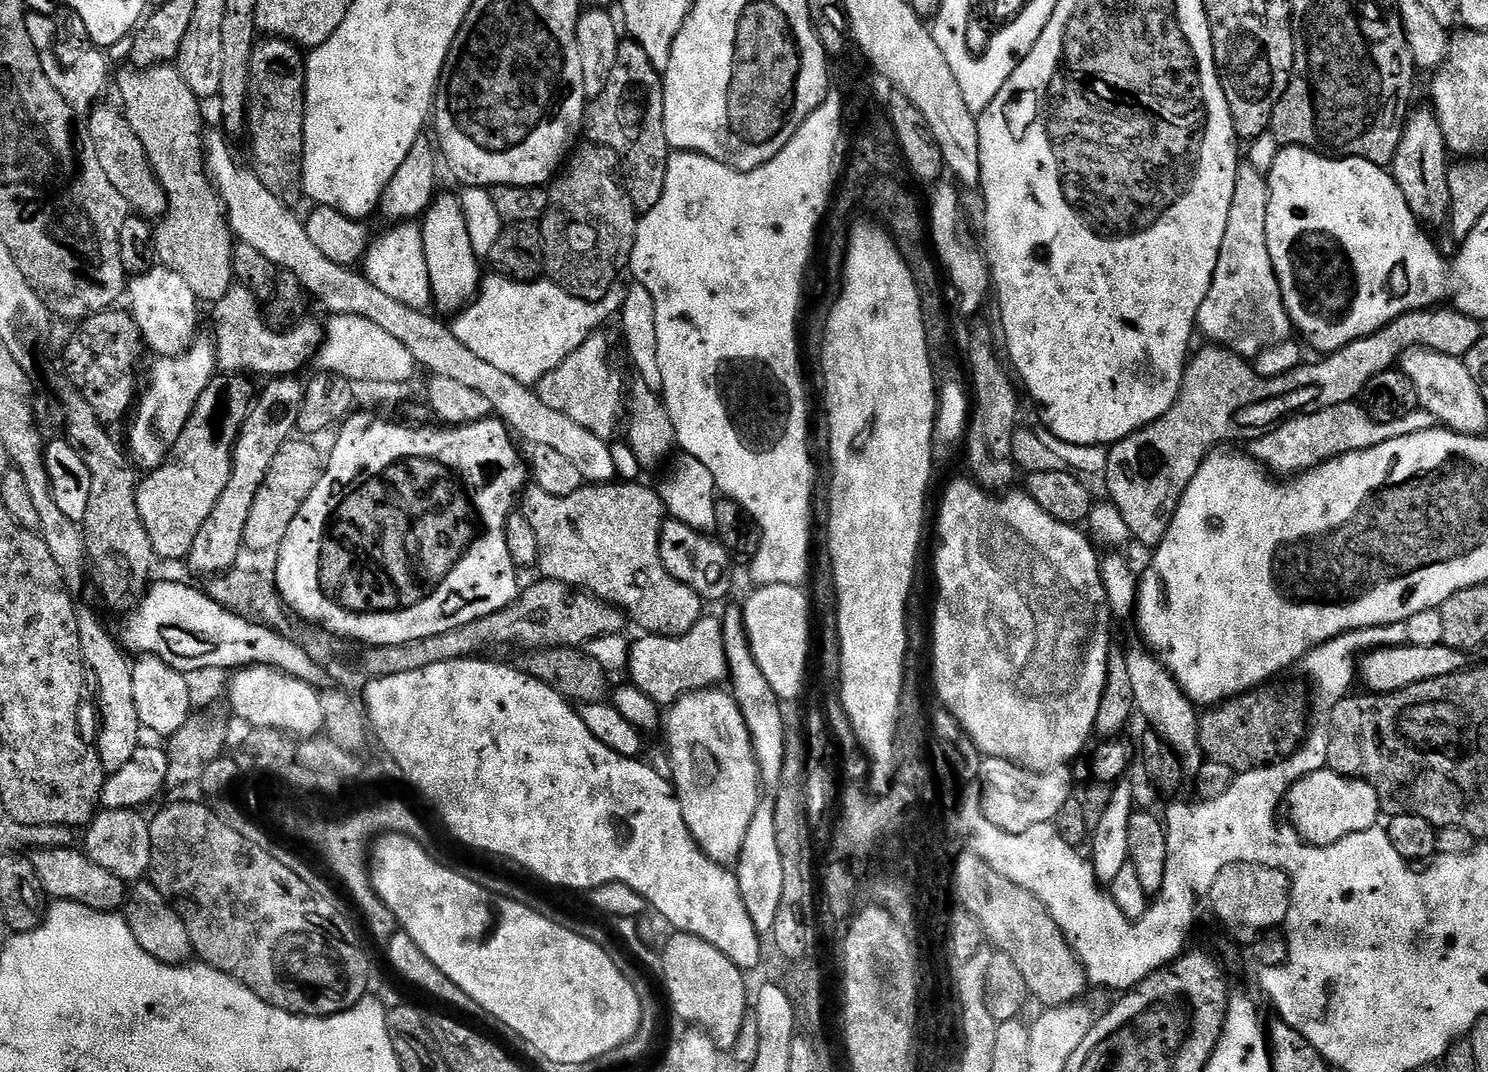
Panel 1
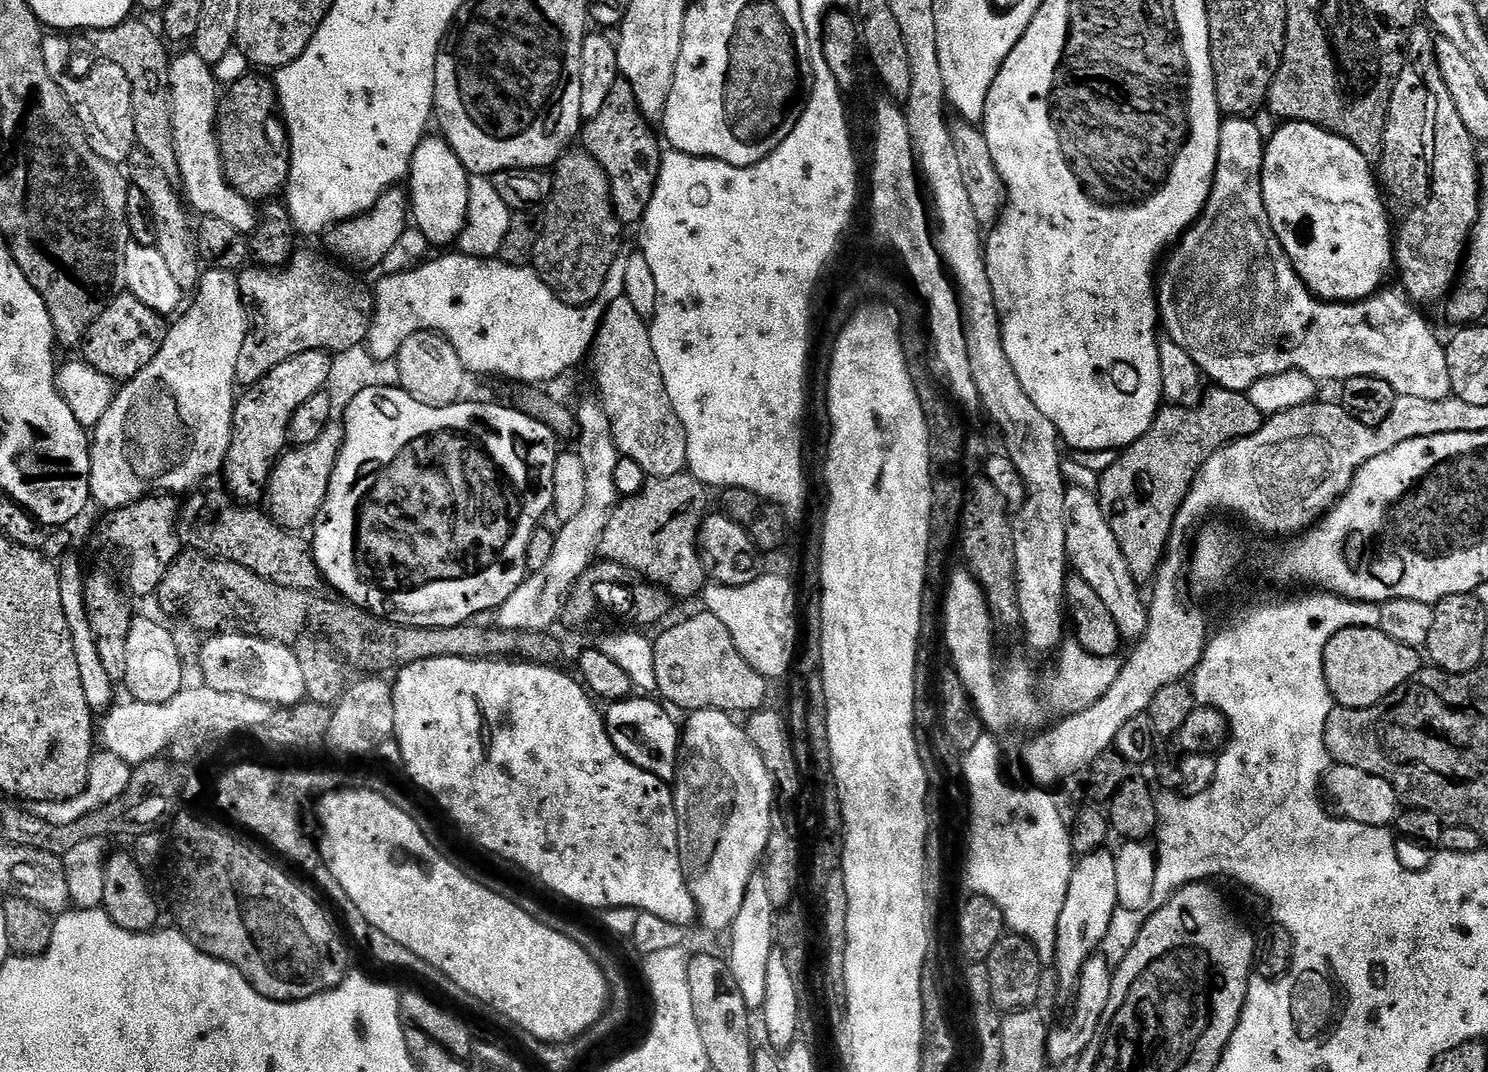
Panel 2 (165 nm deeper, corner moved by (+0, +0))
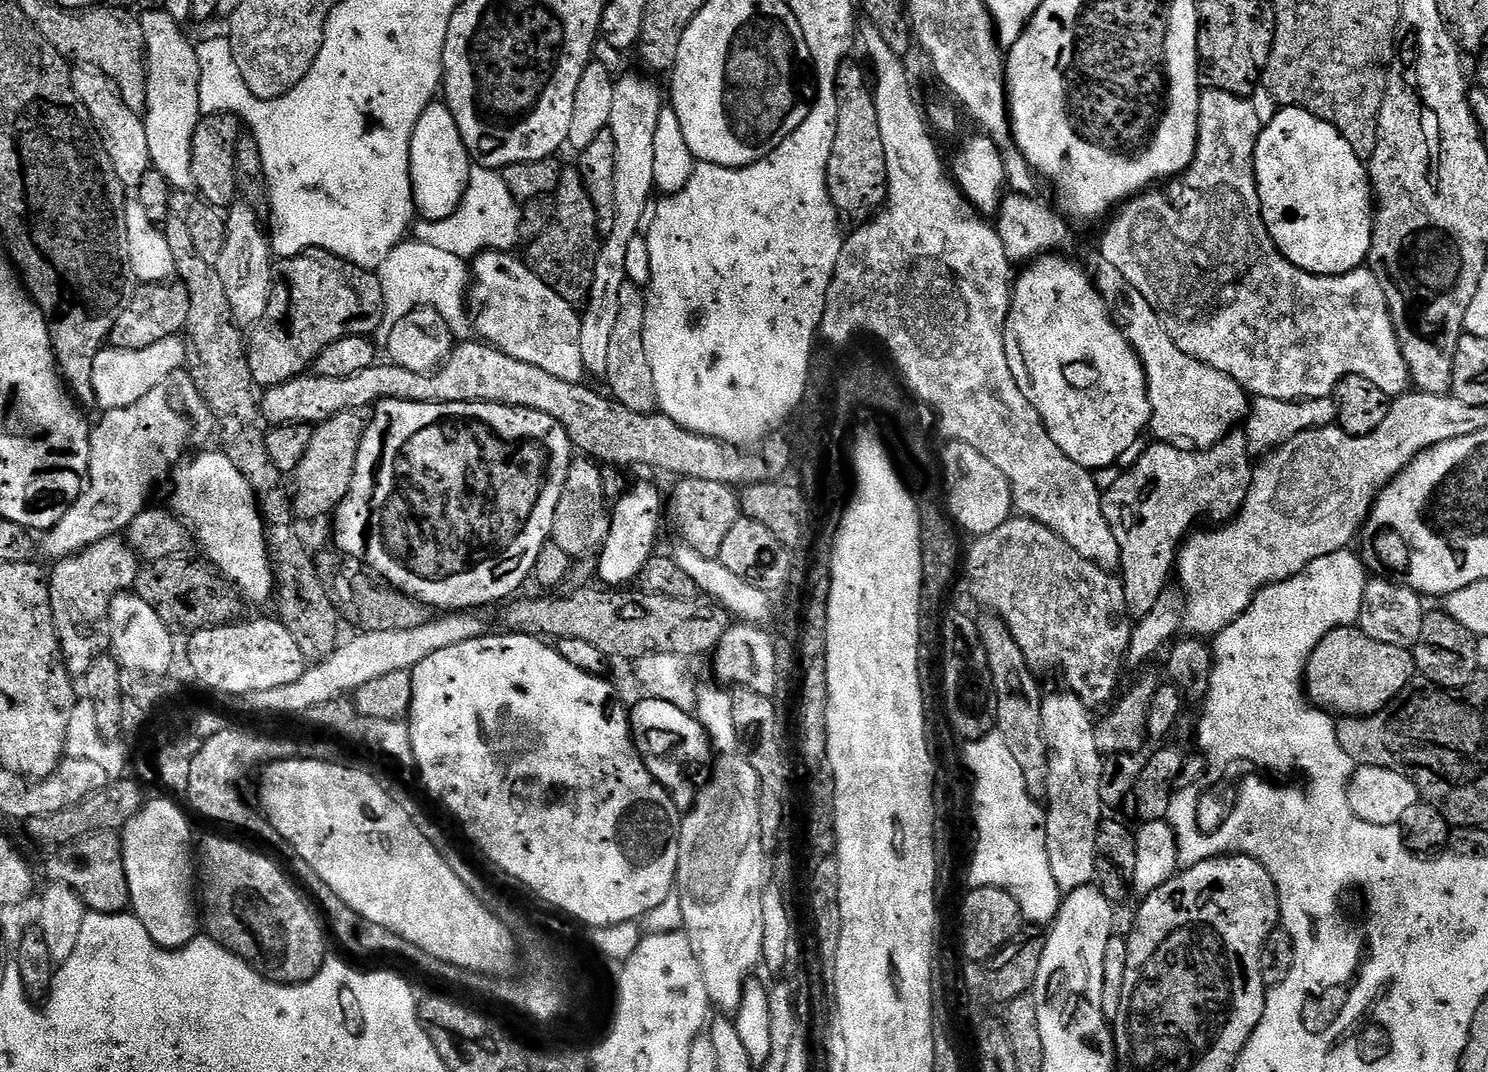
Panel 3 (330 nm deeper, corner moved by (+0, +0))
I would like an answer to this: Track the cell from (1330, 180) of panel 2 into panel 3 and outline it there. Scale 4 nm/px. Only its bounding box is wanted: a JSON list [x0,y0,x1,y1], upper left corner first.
[1255,108,1374,276]

